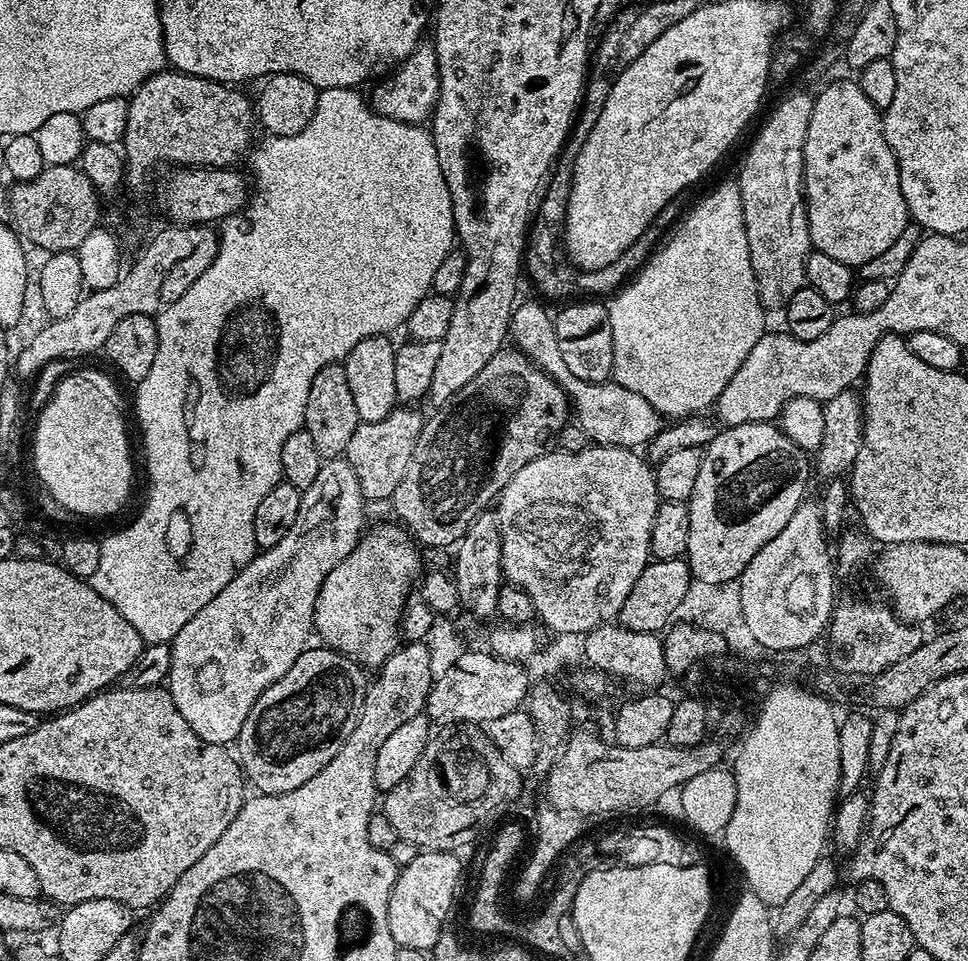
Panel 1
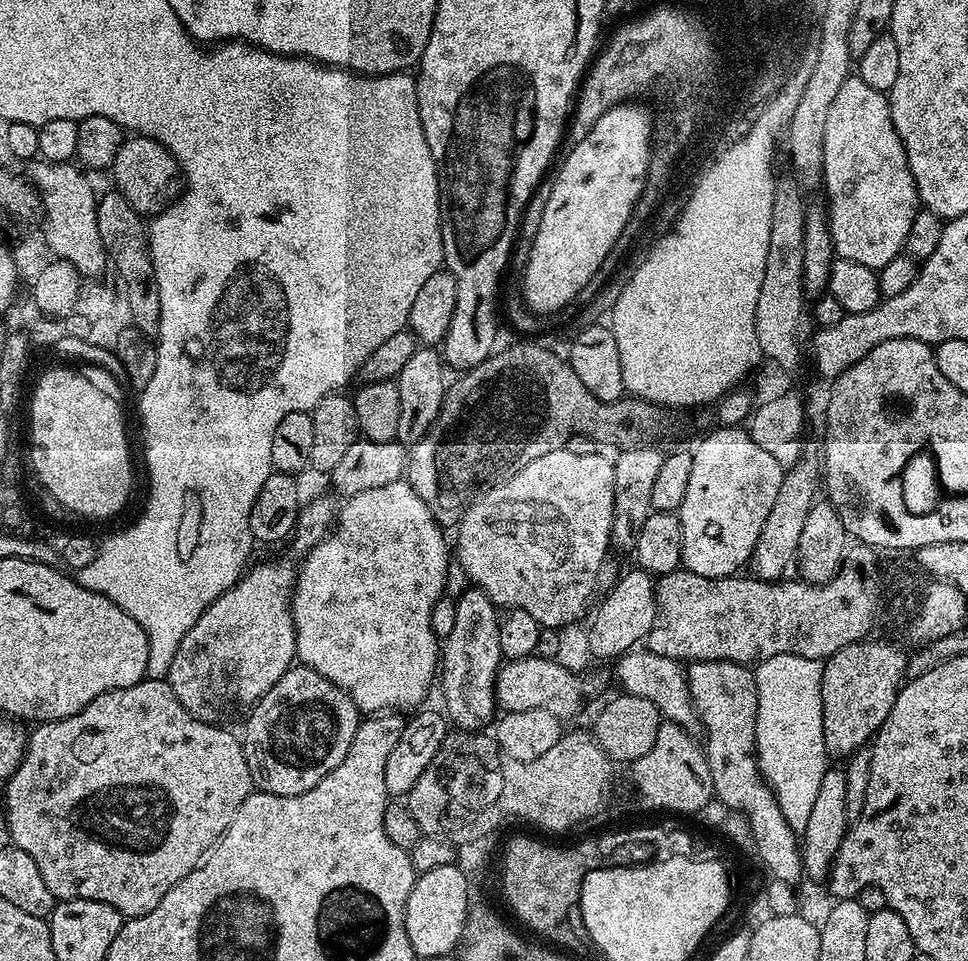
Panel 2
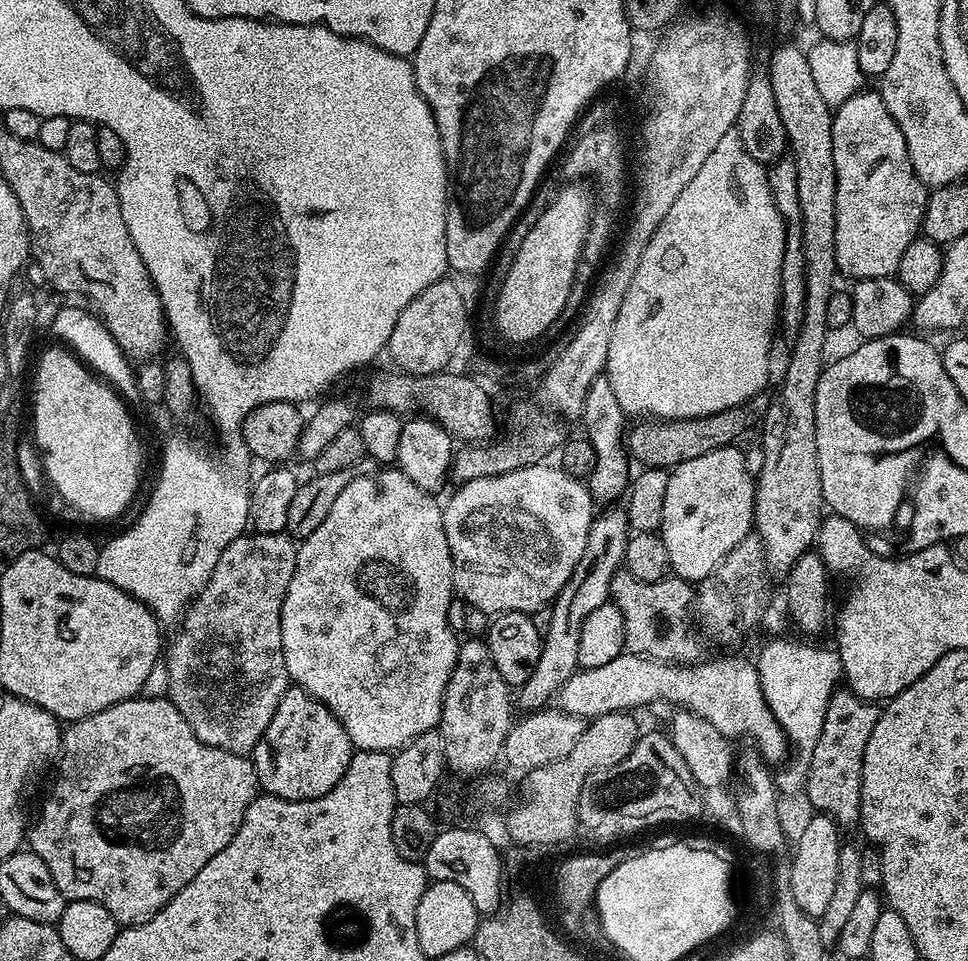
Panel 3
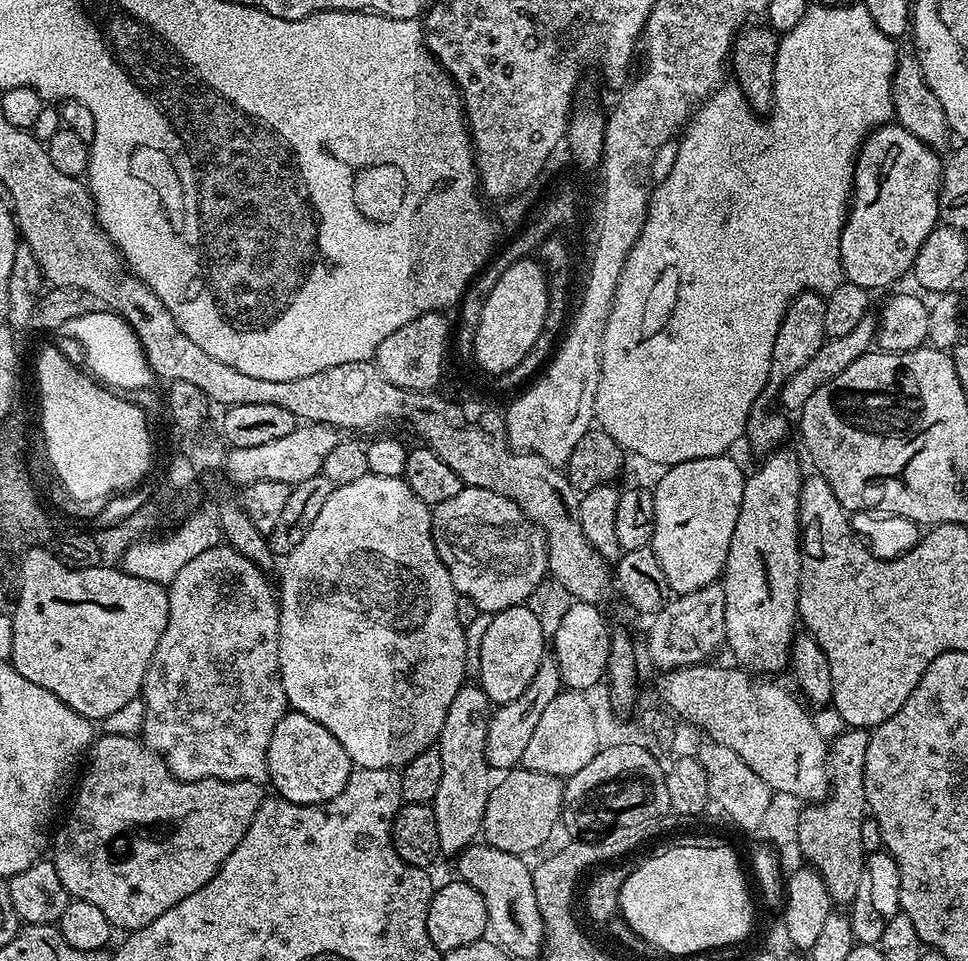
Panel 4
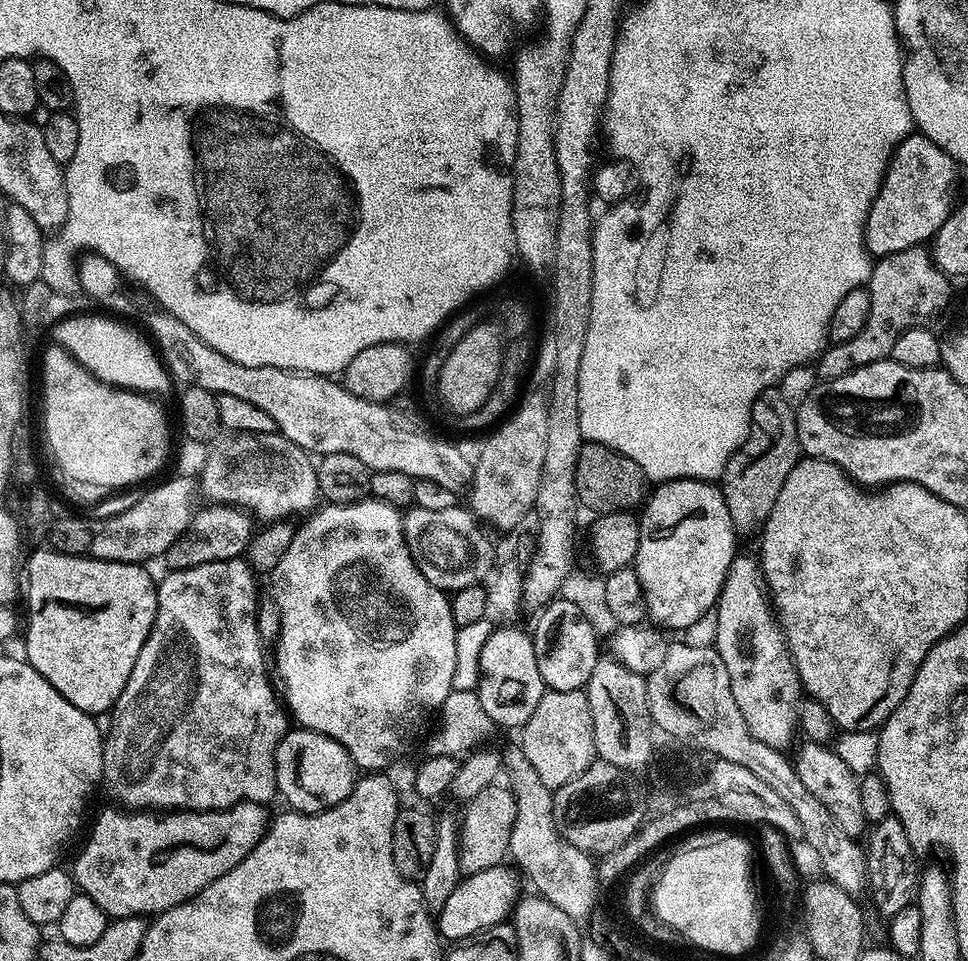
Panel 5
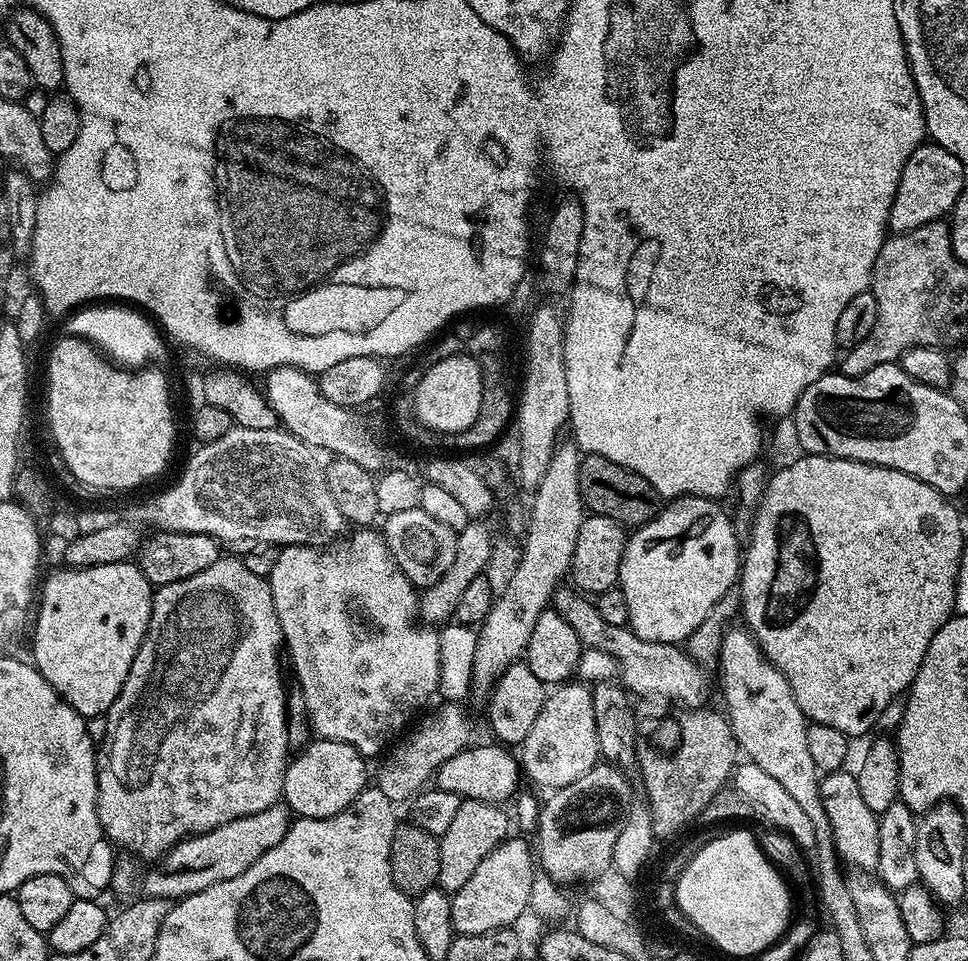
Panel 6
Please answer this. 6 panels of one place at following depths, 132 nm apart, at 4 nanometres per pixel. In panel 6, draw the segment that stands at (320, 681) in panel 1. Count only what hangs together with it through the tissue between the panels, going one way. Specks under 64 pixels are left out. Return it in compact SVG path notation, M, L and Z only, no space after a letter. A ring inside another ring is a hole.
M316 738L305 745L300 756L289 763L287 770L284 771L284 791L282 793L283 803L287 804L289 809L297 817L318 818L324 820L327 816L338 814L343 808L348 808L358 798L358 794L363 792L370 780L370 768L366 765L365 757L361 756L360 751L346 742L337 740L325 740Z

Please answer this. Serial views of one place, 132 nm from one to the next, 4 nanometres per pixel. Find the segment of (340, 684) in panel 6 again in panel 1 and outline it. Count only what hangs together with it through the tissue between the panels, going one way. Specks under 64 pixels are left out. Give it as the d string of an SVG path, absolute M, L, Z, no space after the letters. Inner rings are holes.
M396 522L391 523L380 524L377 528L369 527L361 535L360 541L356 543L356 549L346 554L346 558L342 558L342 562L338 562L338 566L334 566L330 574L326 574L314 606L315 635L321 636L324 639L321 641L327 647L333 648L343 656L348 656L368 670L379 670L385 660L401 647L404 611L410 604L408 595L411 592L413 595L414 585L421 575L416 541L412 539L407 528Z

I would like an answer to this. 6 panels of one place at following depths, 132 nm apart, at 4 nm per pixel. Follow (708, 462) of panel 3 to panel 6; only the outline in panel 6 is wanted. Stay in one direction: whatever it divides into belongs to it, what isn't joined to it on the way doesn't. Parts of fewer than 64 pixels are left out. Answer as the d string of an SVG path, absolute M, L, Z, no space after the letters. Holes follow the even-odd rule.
M677 496L671 502L665 503L662 510L648 524L637 527L627 537L620 563L618 587L624 595L624 605L628 611L627 627L638 638L644 639L648 643L683 645L688 637L694 634L694 630L698 630L698 626L702 626L702 622L706 622L706 614L710 614L714 602L718 602L718 598L722 598L722 594L726 594L726 590L730 590L737 583L742 563L742 544L741 541L740 544L736 541L738 533L734 527L733 517L729 513L727 516L716 504L719 503L715 499L706 496Z

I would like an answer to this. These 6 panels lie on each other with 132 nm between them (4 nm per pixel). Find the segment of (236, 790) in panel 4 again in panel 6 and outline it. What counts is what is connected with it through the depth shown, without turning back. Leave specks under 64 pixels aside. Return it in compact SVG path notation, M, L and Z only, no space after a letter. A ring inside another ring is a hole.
M277 802L266 810L258 810L258 814L234 818L208 832L197 832L178 841L169 852L164 853L159 863L149 867L152 869L144 876L143 895L175 902L190 894L198 894L223 880L238 878L238 874L250 870L250 866L254 866L254 862L258 862L266 850L274 850L274 846L286 838L293 819L288 805Z

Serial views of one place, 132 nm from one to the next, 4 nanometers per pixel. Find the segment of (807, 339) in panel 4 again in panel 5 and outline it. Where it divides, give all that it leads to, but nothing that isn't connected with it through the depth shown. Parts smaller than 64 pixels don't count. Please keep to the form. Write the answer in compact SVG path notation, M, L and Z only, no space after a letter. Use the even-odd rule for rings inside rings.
M779 387L768 388L752 404L752 423L748 436L738 450L728 459L724 472L718 478L722 494L726 498L726 510L730 510L730 522L737 533L763 529L774 502L778 502L778 490L782 482L802 459L796 425L796 408L780 393Z

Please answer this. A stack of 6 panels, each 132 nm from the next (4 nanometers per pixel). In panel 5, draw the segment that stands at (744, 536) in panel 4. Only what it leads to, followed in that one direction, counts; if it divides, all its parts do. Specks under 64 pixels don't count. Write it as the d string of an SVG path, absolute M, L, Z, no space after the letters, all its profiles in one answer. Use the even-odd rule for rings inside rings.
M737 554L730 562L730 570L724 579L720 596L716 599L714 617L716 616L716 653L726 662L726 671L730 674L730 690L734 690L734 702L738 702L738 710L742 710L742 718L746 718L746 726L758 742L766 742L766 746L777 750L787 749L792 735L797 735L796 708L802 699L800 675L792 655L788 649L788 639L780 629L779 619L773 609L770 593L764 580L761 561L755 555Z

